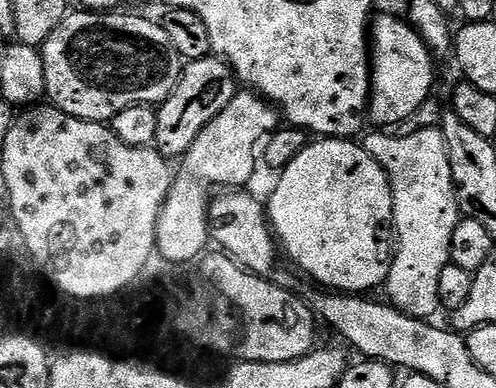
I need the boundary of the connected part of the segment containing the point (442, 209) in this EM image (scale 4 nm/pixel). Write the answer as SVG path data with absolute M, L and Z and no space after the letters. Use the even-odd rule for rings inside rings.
M440 126L420 128L405 136L387 136L384 130L372 131L376 132L369 131L363 137L362 147L380 163L392 184L395 236L394 255L386 281L387 299L409 316L428 320L441 311L438 278L451 261L450 238L454 238L454 226L462 219L446 138Z

